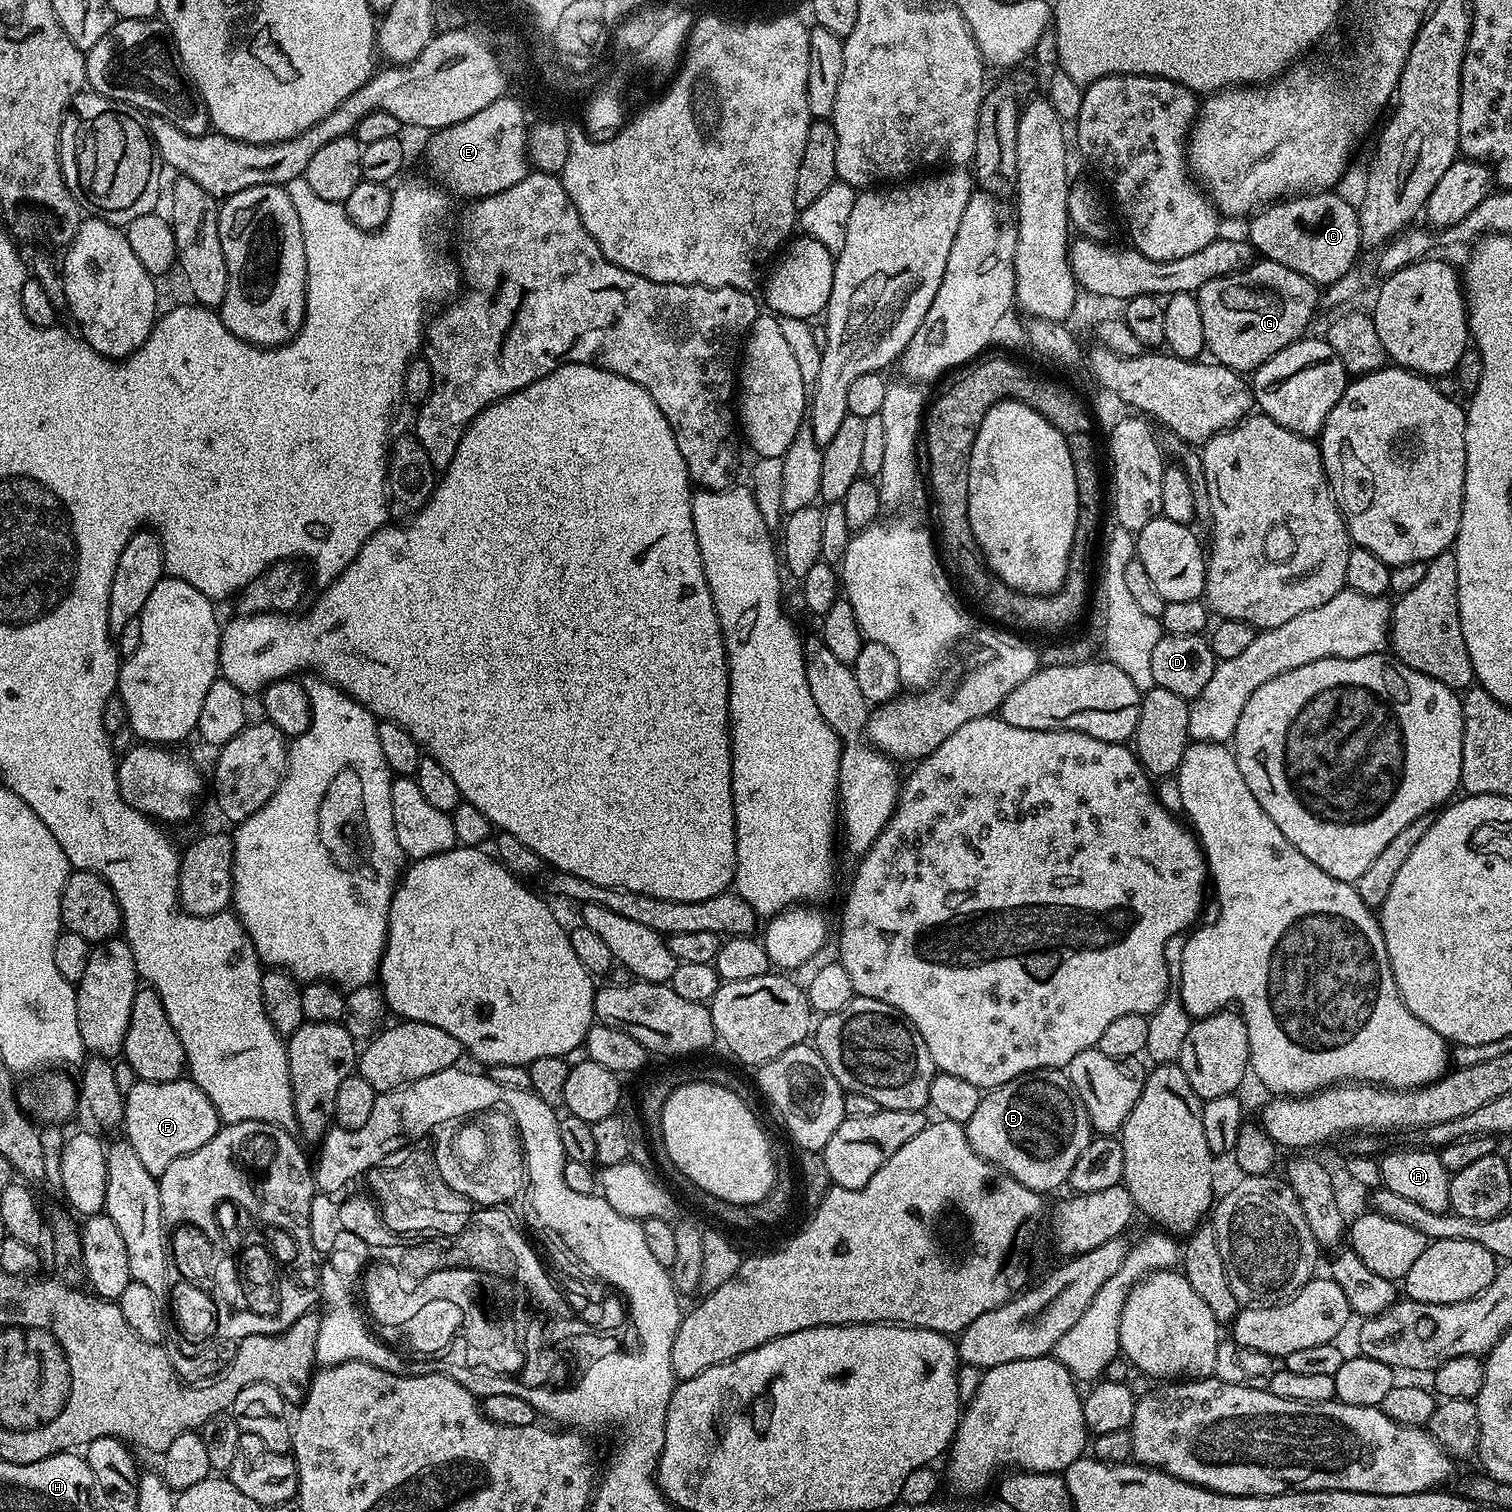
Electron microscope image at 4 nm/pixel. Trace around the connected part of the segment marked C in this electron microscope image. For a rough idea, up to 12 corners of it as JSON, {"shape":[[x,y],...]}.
{"shape":[[1332,190],[1261,207],[1247,239],[1317,286],[1357,267],[1357,205]]}

